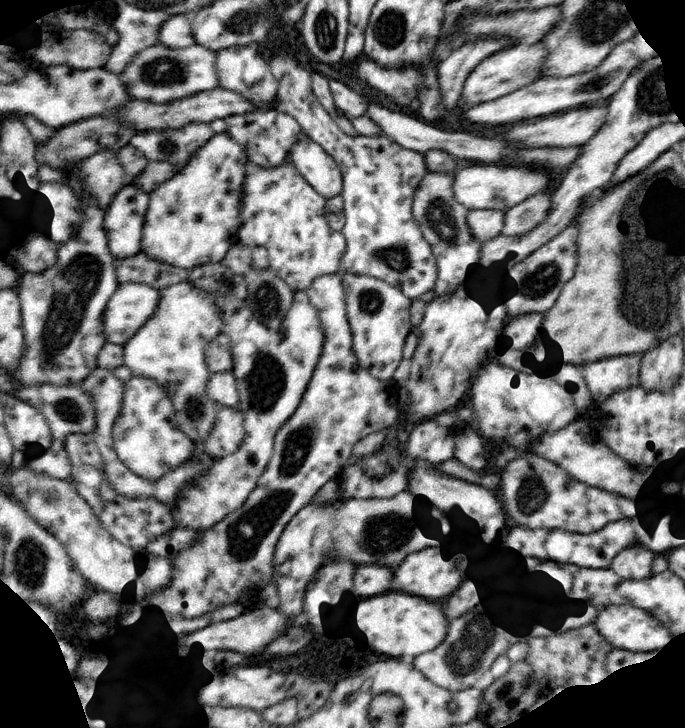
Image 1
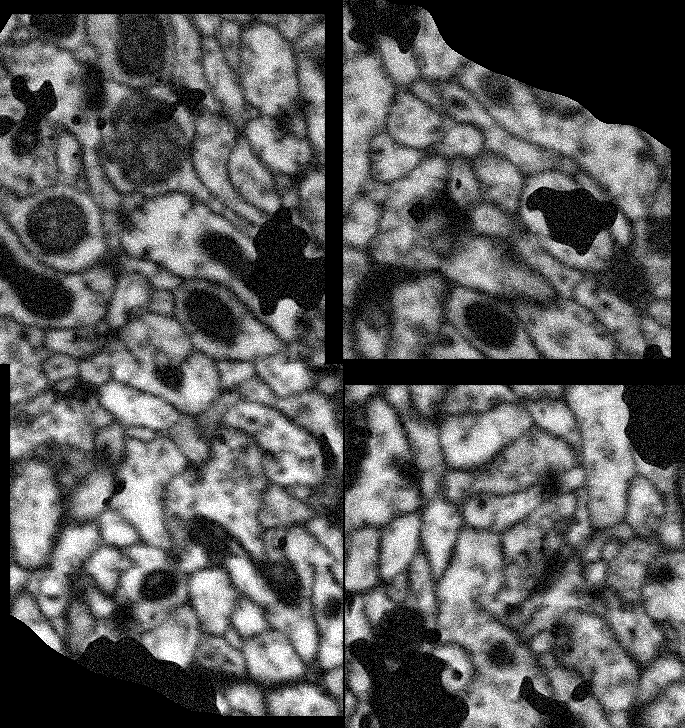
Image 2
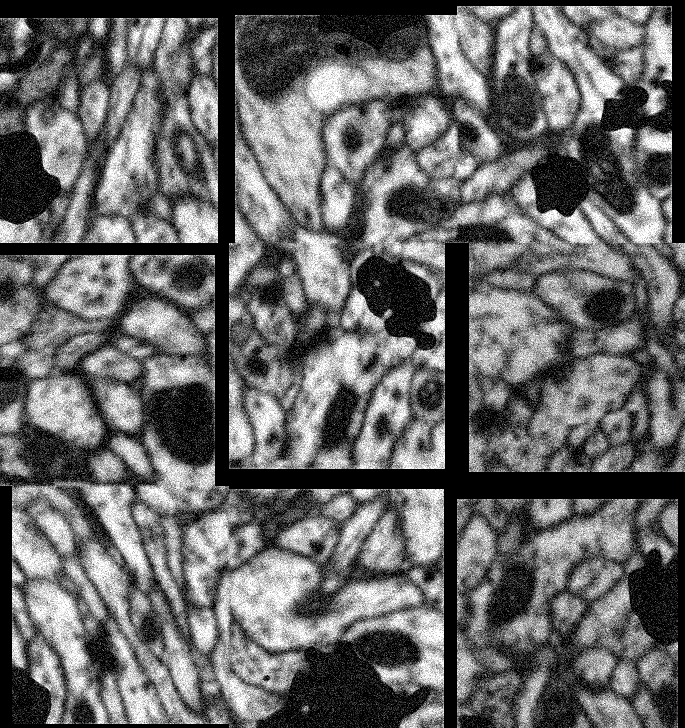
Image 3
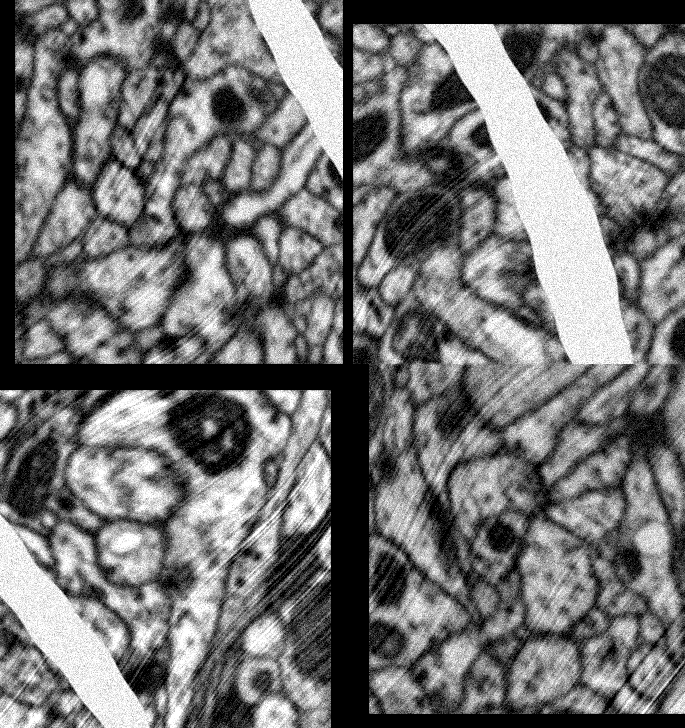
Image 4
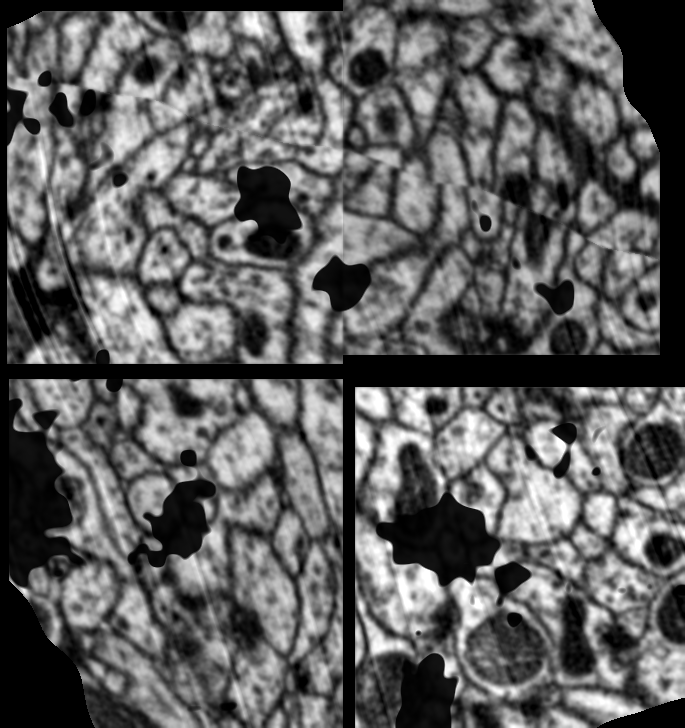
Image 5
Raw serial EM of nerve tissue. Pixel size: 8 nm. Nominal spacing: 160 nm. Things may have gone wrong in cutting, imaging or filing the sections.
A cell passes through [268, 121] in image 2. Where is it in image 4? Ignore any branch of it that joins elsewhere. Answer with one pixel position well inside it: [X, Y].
[559, 589]

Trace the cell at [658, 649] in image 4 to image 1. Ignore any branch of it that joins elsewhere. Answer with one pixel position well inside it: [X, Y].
[431, 573]

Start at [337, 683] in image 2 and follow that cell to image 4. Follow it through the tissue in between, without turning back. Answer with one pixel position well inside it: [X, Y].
[75, 207]

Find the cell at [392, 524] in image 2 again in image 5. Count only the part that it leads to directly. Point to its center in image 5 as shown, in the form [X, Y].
[369, 200]

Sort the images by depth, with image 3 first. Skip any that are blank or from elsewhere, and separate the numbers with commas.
3, 1, 4, 5, 2

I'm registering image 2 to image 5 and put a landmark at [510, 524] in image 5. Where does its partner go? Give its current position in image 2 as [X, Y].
[113, 346]

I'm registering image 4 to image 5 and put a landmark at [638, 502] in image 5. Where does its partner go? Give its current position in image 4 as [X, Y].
[466, 183]

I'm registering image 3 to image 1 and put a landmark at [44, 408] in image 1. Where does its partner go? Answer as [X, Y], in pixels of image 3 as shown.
[402, 668]

